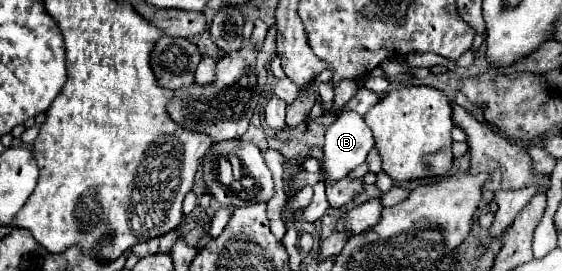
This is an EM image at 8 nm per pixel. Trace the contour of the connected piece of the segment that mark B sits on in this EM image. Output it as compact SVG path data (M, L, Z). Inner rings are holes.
M345 111L341 115L337 115L337 119L327 127L325 131L325 167L321 169L323 179L341 179L345 177L349 171L353 171L357 165L361 165L367 159L367 153L373 149L375 141L373 141L373 133L371 129L365 125L365 119L355 113L355 111Z

